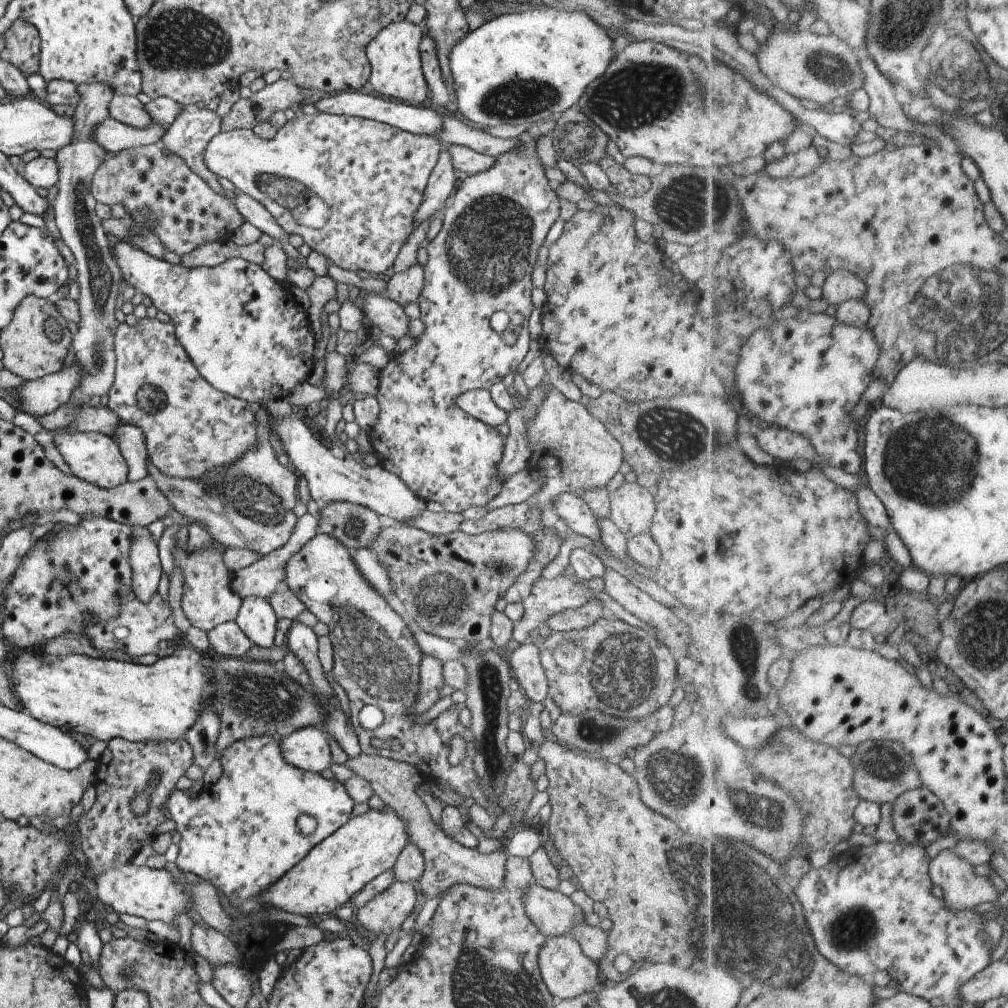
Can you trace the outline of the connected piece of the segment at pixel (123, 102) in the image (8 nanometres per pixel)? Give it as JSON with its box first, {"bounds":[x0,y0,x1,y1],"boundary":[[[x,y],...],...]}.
{"bounds":[107,94,153,128],"boundary":[[[114,94],[109,99],[107,112],[109,112],[109,117],[125,126],[147,128],[149,124],[153,124],[153,120],[145,112],[143,104],[134,96],[117,96]]]}

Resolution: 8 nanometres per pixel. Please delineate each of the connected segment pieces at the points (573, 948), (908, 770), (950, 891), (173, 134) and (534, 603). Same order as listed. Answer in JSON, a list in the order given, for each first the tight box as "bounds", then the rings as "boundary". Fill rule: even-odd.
[{"bounds":[537,934,599,1000],"boundary":[[[571,934],[557,936],[557,938],[546,937],[545,944],[539,950],[537,963],[541,978],[555,1000],[577,998],[591,992],[599,984],[597,982],[598,966],[581,952]]]},{"bounds":[851,739,924,803],"boundary":[[[889,739],[865,741],[858,745],[851,760],[854,764],[855,790],[861,799],[894,803],[902,794],[924,787],[911,752],[901,742]]]},{"bounds":[931,849,1001,910],"boundary":[[[945,849],[932,860],[931,876],[935,885],[944,891],[944,900],[951,910],[971,910],[984,901],[997,902],[1001,893],[991,884],[988,876],[977,876],[969,860]]]},{"bounds":[159,105,225,194],"boundary":[[[196,105],[181,107],[181,112],[177,114],[177,118],[171,122],[171,126],[169,126],[165,134],[161,136],[159,144],[163,146],[165,150],[169,150],[172,154],[182,158],[183,162],[185,162],[211,190],[216,191],[217,194],[224,194],[225,190],[223,190],[219,182],[217,182],[217,177],[205,166],[205,162],[203,162],[205,147],[209,144],[209,140],[220,131],[219,126],[220,118],[217,117],[217,114],[213,111],[199,109]]]},{"bounds":[512,575,594,646],"boundary":[[[557,575],[550,580],[544,580],[543,578],[535,580],[529,595],[522,600],[524,608],[522,616],[519,620],[512,622],[512,645],[518,646],[529,640],[529,633],[535,628],[537,629],[546,620],[549,620],[554,614],[567,609],[579,608],[585,603],[594,600],[592,592],[586,583],[581,580],[577,582],[577,578],[569,578],[569,576]]]}]

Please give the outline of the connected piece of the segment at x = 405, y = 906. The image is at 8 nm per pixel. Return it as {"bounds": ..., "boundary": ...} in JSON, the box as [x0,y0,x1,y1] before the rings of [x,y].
{"bounds":[355,882,415,936],"boundary":[[[392,882],[381,894],[373,896],[367,904],[357,908],[355,918],[359,922],[357,927],[363,926],[363,930],[373,932],[375,936],[384,933],[389,936],[393,930],[399,930],[405,918],[411,914],[415,904],[415,890],[408,882]]]}

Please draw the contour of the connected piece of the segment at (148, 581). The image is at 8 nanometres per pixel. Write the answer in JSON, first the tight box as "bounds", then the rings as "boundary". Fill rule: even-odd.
{"bounds":[129,526,161,602],"boundary":[[[132,526],[133,536],[129,544],[129,566],[131,566],[131,591],[139,602],[149,602],[157,594],[161,565],[157,547],[146,527]]]}

